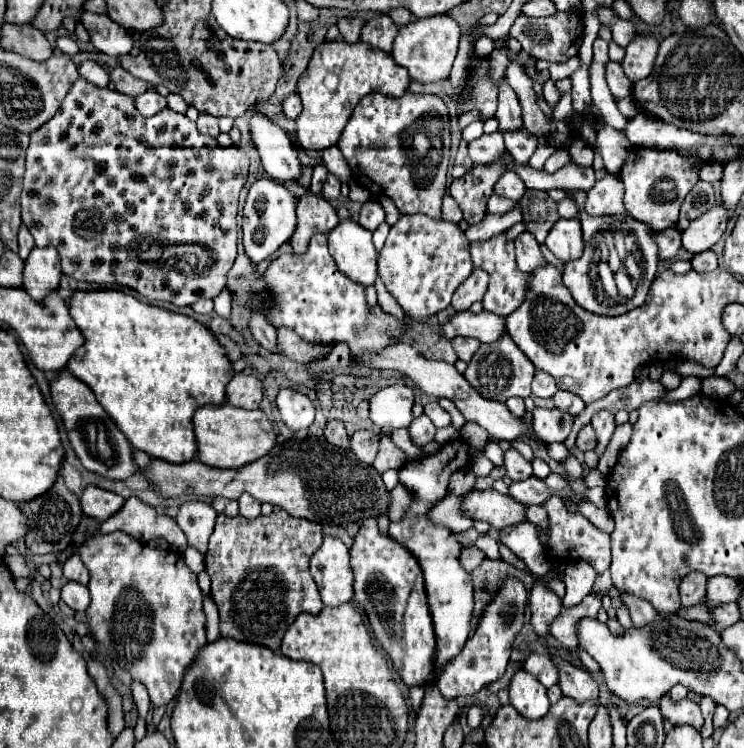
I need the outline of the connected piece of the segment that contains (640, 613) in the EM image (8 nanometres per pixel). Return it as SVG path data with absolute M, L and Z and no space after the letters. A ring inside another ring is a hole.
M621 591L621 601L623 601L623 605L629 609L635 627L645 627L645 625L649 625L649 623L655 621L657 611L655 611L653 605L647 603L645 599L641 599L641 597L633 595L633 593Z

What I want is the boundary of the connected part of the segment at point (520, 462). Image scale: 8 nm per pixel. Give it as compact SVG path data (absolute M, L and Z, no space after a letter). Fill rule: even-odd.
M513 447L509 451L505 451L505 469L507 469L507 477L511 477L513 481L521 481L533 475L533 467L531 461L527 461L519 451L515 451Z

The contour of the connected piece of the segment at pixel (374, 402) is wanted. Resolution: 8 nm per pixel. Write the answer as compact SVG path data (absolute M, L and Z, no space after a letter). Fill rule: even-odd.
M403 381L379 389L367 401L369 401L369 419L387 437L399 427L409 427L413 421L411 407L415 403L415 391Z

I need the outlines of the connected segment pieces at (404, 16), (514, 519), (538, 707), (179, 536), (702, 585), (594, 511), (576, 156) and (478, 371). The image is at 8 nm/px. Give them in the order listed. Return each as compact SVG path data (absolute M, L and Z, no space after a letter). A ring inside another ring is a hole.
M393 9L391 13L389 13L389 17L395 21L395 25L399 25L399 27L403 27L403 25L407 25L409 21L413 21L413 15L407 11L407 9Z
M495 489L469 491L463 499L463 507L473 519L487 521L497 531L527 521L525 505L519 505L519 501L513 501L513 497L501 495Z
M519 669L511 681L509 699L511 705L527 719L541 719L551 707L547 699L547 689L537 681L537 677L531 677L523 669Z
M137 497L127 499L123 509L101 525L101 533L113 531L125 531L139 541L165 539L177 551L187 549L187 539L179 525L169 515L157 513L151 505L139 501Z
M703 573L687 575L679 585L683 607L695 607L707 595L707 577Z
M587 501L587 503L577 503L575 507L577 507L577 511L583 513L597 529L601 529L601 531L605 531L605 533L611 533L611 531L613 531L611 513L607 513L607 507L599 509L599 507L595 507L593 503L589 503L589 501Z
M574 140L568 152L573 162L577 163L577 165L583 167L591 167L593 165L594 152L583 140Z
M505 335L497 343L481 345L473 359L469 361L469 367L465 371L465 379L485 397L495 401L507 401L509 397L523 397L527 399L531 395L531 381L533 381L535 367L527 359L527 355L521 353L521 349L511 341L509 335Z

